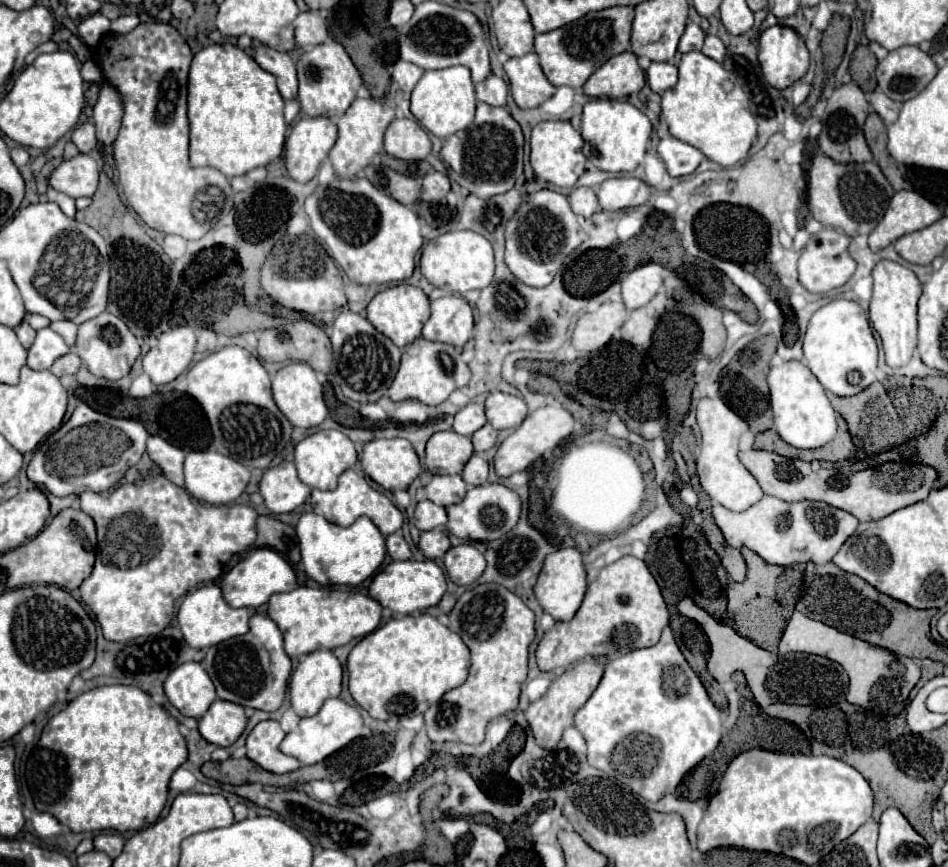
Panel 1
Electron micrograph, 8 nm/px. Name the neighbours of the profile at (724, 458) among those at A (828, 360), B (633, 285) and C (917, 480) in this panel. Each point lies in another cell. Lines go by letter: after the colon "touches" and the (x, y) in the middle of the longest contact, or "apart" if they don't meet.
A: apart
B: apart
C: touches (754, 477)

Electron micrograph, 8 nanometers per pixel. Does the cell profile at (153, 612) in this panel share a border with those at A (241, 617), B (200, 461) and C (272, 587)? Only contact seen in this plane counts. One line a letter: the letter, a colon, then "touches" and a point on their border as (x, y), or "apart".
A: touches (205, 584)
B: touches (183, 474)
C: touches (222, 574)

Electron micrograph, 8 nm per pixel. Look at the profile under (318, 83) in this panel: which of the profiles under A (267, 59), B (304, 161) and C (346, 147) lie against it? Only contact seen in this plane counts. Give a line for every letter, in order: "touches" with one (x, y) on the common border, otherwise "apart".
A: touches (296, 71)
B: touches (324, 115)
C: touches (347, 109)

